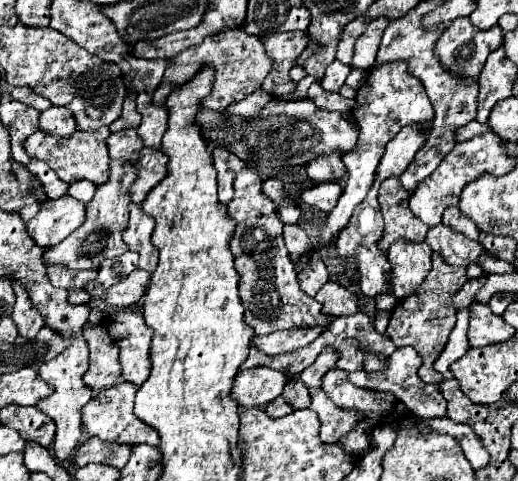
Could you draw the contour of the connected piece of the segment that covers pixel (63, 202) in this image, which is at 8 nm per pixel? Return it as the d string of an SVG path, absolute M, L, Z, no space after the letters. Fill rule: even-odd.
M68 194L50 202L50 208L40 208L40 212L26 222L30 238L42 248L62 242L86 220L84 202Z

